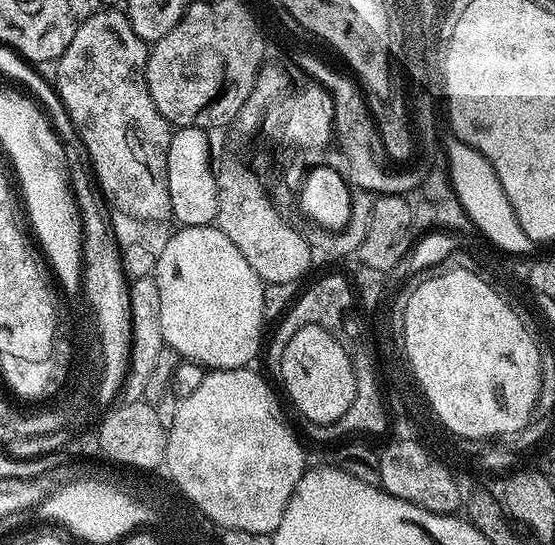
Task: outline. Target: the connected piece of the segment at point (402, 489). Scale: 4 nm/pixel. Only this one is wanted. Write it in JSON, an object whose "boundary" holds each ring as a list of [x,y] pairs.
{"boundary":[[[402,439],[390,452],[379,453],[379,466],[381,479],[379,485],[389,495],[397,499],[405,499],[417,507],[430,513],[449,513],[452,515],[460,512],[461,494],[456,483],[456,474],[441,464],[431,464],[428,457],[424,456],[417,447],[419,441],[415,439]]]}

